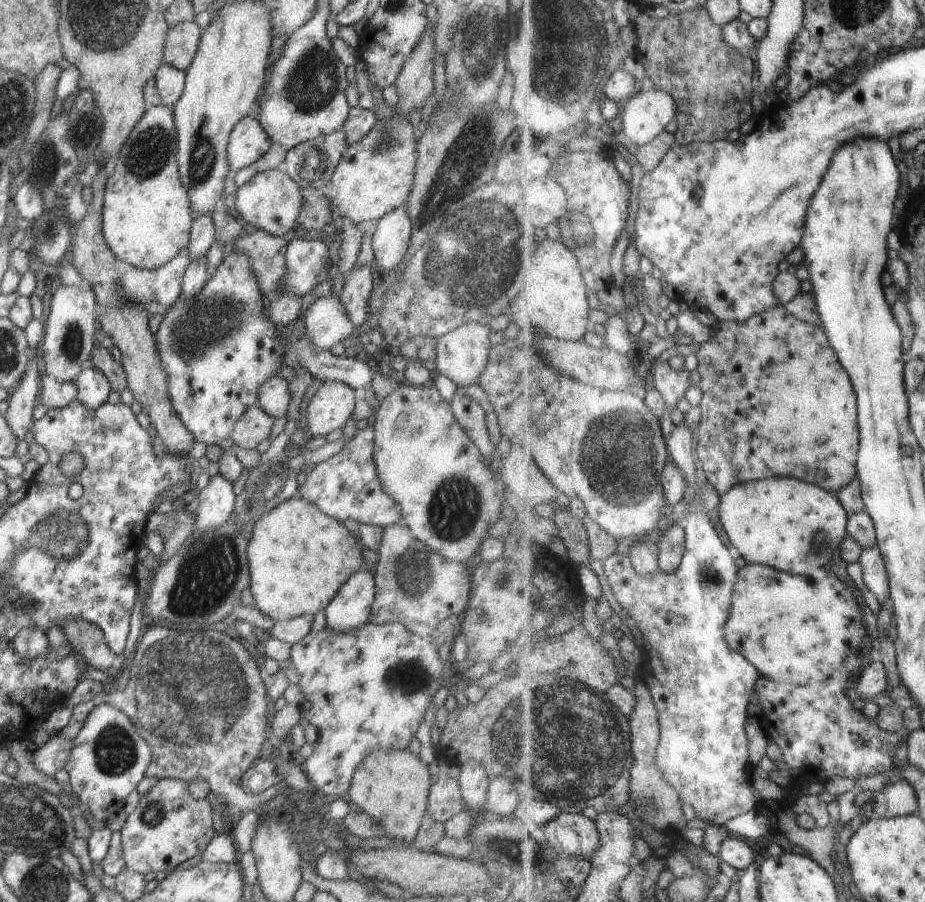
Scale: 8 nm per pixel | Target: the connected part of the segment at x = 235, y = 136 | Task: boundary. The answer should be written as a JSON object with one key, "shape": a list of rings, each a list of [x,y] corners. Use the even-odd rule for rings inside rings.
{"shape":[[[244,117],[230,132],[227,159],[233,174],[258,162],[271,147],[272,140],[260,123],[251,117]]]}

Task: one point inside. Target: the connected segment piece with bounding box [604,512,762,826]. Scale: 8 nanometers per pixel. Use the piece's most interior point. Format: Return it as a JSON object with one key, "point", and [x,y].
{"point":[702,692]}

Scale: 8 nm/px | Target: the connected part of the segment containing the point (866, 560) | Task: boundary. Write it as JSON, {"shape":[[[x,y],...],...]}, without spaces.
{"shape":[[[876,544],[872,548],[865,549],[859,562],[863,567],[864,581],[867,588],[883,606],[884,602],[888,602],[886,598],[891,596],[891,584],[882,548],[880,548],[879,544]]]}

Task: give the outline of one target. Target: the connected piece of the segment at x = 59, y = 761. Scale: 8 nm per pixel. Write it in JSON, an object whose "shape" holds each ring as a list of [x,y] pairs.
{"shape":[[[54,735],[33,752],[34,768],[46,774],[48,778],[54,778],[54,774],[64,768],[70,750],[72,750],[72,741]]]}

